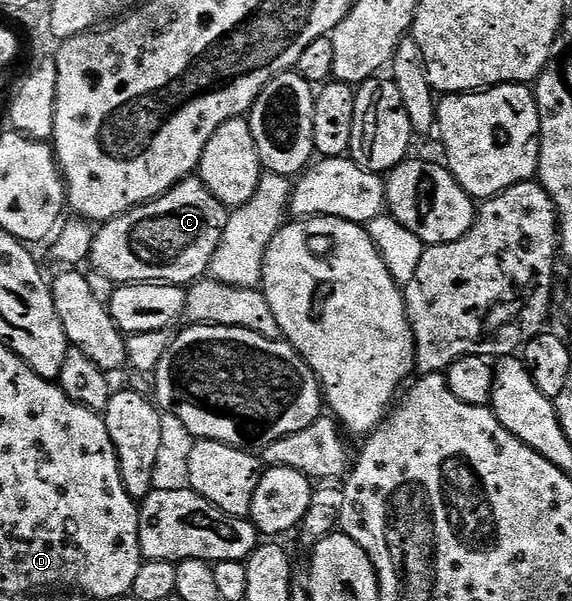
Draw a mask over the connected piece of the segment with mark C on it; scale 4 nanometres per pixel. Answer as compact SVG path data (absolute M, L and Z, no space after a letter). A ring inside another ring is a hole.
M196 176L186 177L162 197L102 224L93 235L92 268L107 275L107 279L111 279L116 286L192 286L209 273L209 264L215 255L215 247L219 247L219 239L223 239L223 227L227 227L229 215L230 210L226 209L223 203L219 203L215 195L211 195L211 191L201 180Z

